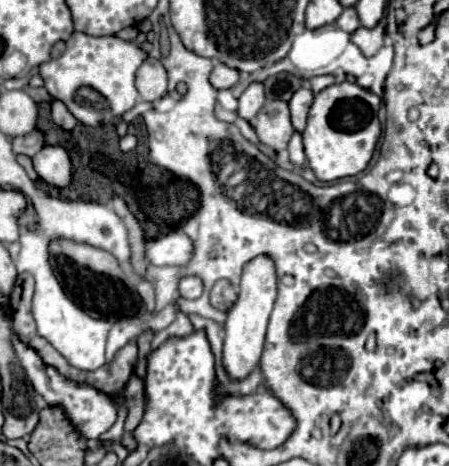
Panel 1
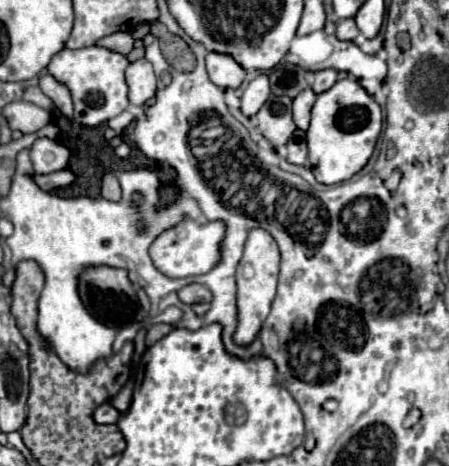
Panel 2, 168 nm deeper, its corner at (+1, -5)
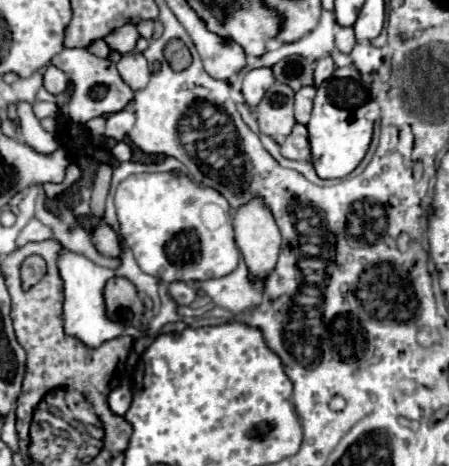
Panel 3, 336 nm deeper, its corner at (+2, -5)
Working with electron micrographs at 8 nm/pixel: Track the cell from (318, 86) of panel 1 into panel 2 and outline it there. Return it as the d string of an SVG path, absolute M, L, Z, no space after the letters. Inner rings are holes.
M326 68L326 70L320 70L316 72L316 80L312 84L312 90L316 94L322 94L324 90L328 90L330 86L334 86L334 82L338 80L338 72L332 70L332 68Z

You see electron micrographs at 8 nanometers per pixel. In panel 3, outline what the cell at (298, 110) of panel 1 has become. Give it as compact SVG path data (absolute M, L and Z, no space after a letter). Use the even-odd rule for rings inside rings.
M305 86L295 94L295 120L299 124L307 124L311 110L313 110L313 98L315 98L315 88Z

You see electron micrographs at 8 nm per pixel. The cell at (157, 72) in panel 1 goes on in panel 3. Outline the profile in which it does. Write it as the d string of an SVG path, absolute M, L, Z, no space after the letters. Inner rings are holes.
M131 52L131 54L123 56L117 62L117 70L133 92L143 90L149 84L149 78L151 78L149 64L141 52Z

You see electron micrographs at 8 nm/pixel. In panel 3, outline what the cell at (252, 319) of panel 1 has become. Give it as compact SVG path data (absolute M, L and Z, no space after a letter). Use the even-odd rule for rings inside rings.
M251 200L249 204L241 206L233 216L233 228L235 228L237 248L241 250L247 270L249 270L249 280L251 282L267 280L269 274L273 272L273 266L277 264L277 256L281 248L281 234L271 212L263 206L263 200Z

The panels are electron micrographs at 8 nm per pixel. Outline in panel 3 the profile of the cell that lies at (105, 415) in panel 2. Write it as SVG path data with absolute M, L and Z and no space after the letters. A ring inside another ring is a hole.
M119 386L109 394L109 408L113 414L123 416L131 404L131 390L129 386Z

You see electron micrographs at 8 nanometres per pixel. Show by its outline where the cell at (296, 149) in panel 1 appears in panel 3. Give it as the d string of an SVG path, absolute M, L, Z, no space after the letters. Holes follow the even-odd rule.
M295 124L293 132L287 136L285 144L281 146L281 154L289 160L309 160L307 128L303 124Z

